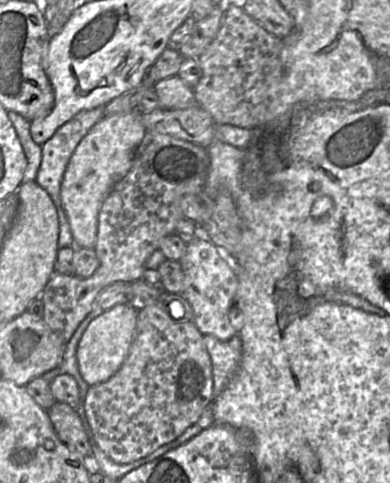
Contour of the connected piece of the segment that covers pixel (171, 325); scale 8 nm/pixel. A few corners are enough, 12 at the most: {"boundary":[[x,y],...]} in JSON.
{"boundary":[[151,304],[123,365],[90,387],[94,442],[128,464],[214,398],[193,322]]}

